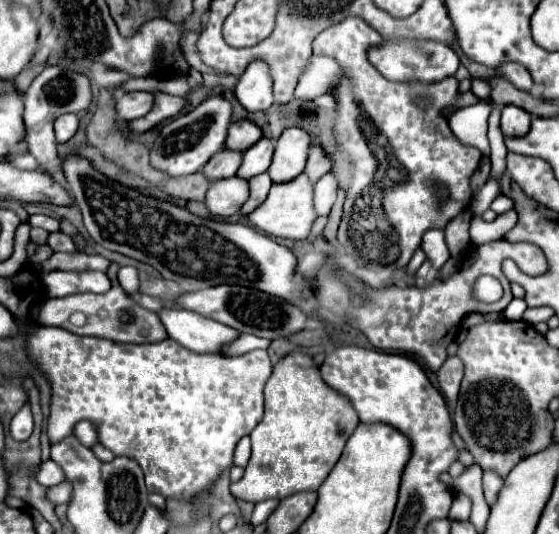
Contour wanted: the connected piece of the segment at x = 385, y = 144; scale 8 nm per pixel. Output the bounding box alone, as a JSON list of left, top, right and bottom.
[313,17,481,269]

